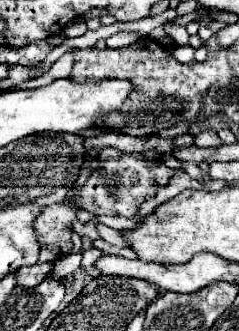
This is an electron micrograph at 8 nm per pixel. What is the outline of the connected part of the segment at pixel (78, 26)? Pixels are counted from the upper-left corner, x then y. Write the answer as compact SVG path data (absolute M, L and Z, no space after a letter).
M81 18L81 20L75 20L73 24L69 24L65 30L63 30L63 34L67 36L67 38L73 38L73 36L83 36L87 32L87 26L85 26L85 20Z

